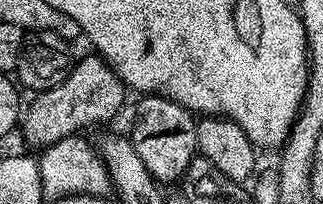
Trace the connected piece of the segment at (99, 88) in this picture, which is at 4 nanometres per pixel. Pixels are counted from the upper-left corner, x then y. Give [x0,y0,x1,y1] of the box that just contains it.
[21,53,129,149]

